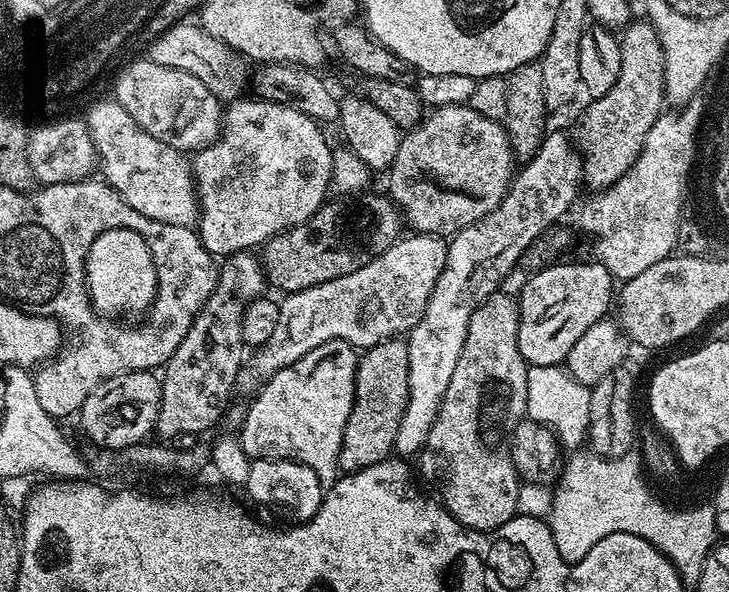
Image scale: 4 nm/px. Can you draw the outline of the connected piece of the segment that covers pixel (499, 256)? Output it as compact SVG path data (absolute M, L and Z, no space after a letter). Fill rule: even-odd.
M549 131L541 140L539 150L521 168L524 169L515 173L508 193L497 208L447 241L448 253L442 274L438 276L422 318L407 333L410 398L394 438L397 457L412 458L427 448L430 430L434 430L434 422L438 418L446 386L450 386L454 366L458 366L474 310L478 310L486 298L501 291L503 284L500 283L511 274L512 267L524 251L526 254L533 247L531 244L544 231L547 233L556 226L551 224L558 223L568 211L571 213L577 203L576 195L582 189L584 178L584 161L569 137L567 140L560 132Z

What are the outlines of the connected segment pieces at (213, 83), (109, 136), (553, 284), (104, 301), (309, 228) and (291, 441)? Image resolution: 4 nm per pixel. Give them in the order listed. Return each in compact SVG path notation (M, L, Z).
M195 28L172 29L163 40L149 43L146 51L153 59L159 60L161 65L179 65L179 69L186 70L186 74L194 74L194 78L199 78L206 86L206 90L213 92L222 102L241 99L245 95L244 87L246 89L249 87L250 68L247 68L249 65L245 57L230 46L218 42L218 38L198 32Z
M102 102L99 107L88 108L86 121L96 147L99 171L104 171L103 179L125 202L134 206L138 214L178 226L197 223L196 182L185 153L166 146L166 142L158 142L158 138L146 134L126 110L110 103Z
M549 263L537 267L536 273L521 286L518 291L518 350L528 365L563 365L570 350L574 350L574 342L578 342L594 322L609 315L608 307L614 304L614 277L604 264L591 263Z
M125 228L98 234L84 260L84 283L88 286L88 299L101 317L111 317L111 312L147 313L156 300L156 271L142 234Z
M368 190L363 194L352 194L347 198L336 199L340 200L334 201L333 204L332 201L326 202L313 216L306 218L306 222L287 228L263 244L258 259L264 266L264 279L271 287L273 284L280 294L306 290L310 286L318 286L322 282L342 278L342 274L354 274L354 270L366 266L366 262L382 254L382 250L386 250L400 239L402 213L387 195L375 196L372 190Z
M331 340L322 342L322 346L314 346L310 354L302 354L298 362L278 370L278 374L274 374L274 378L267 380L263 388L251 397L252 405L247 405L244 425L238 429L238 439L248 459L299 460L318 474L320 484L331 486L341 475L342 434L346 430L346 418L350 418L354 406L357 363L357 349L345 340Z

